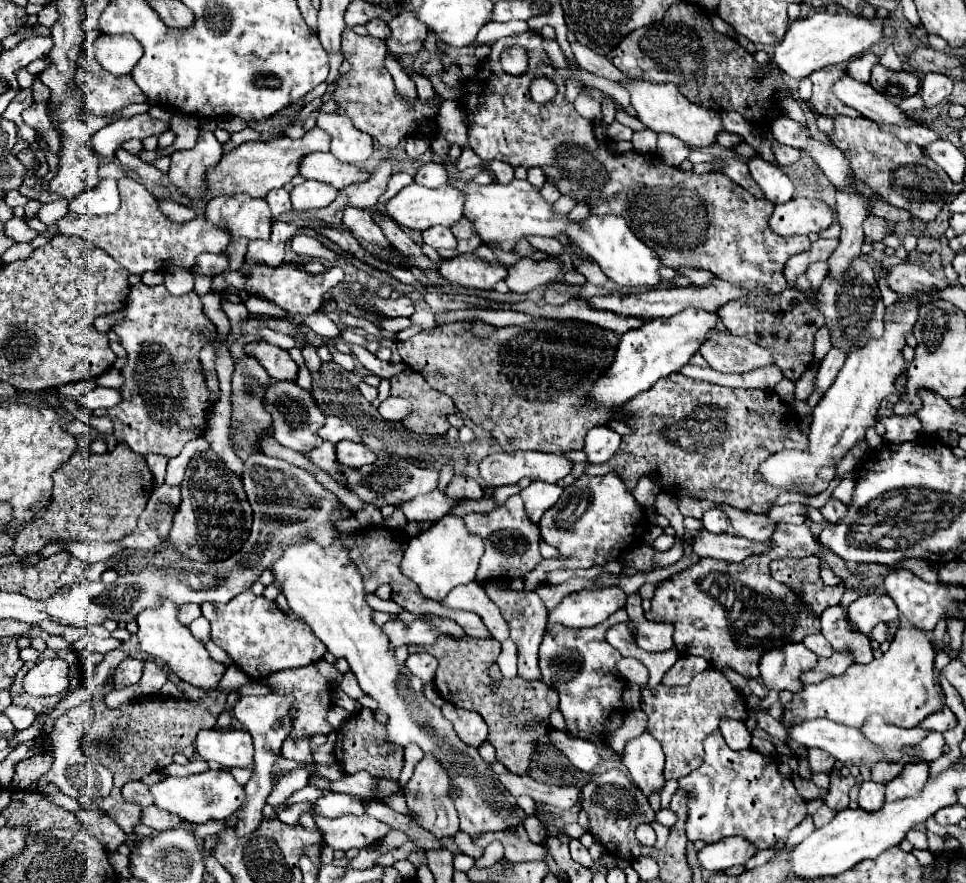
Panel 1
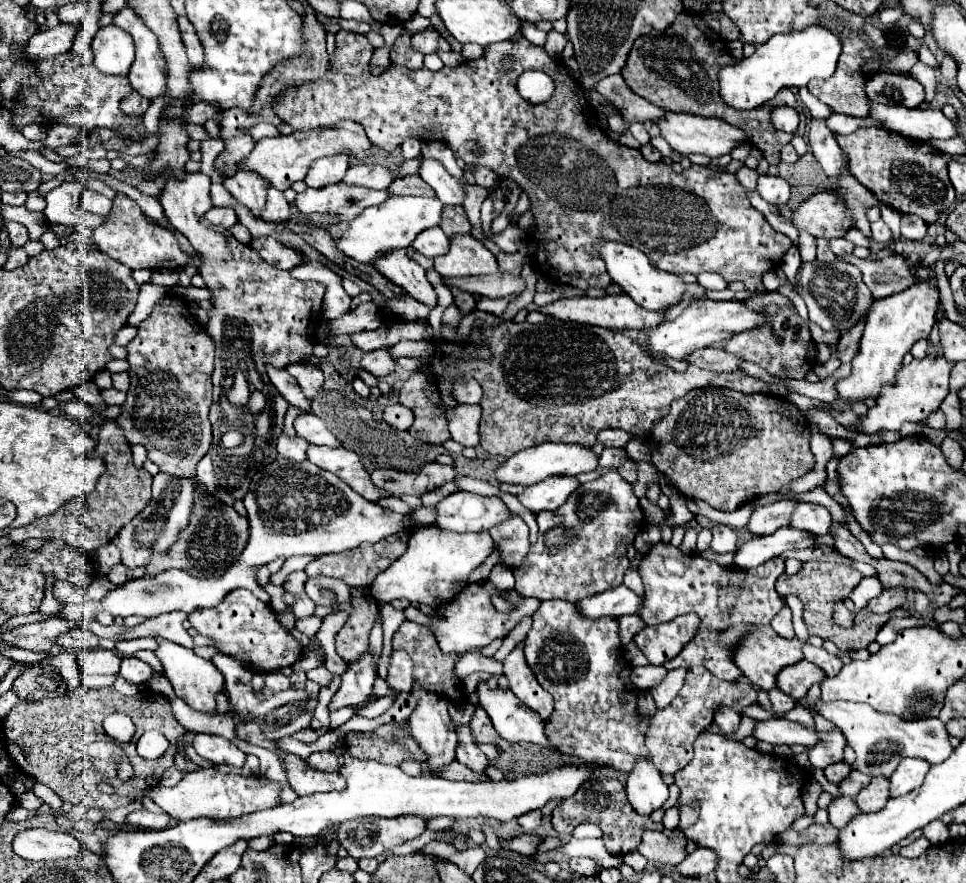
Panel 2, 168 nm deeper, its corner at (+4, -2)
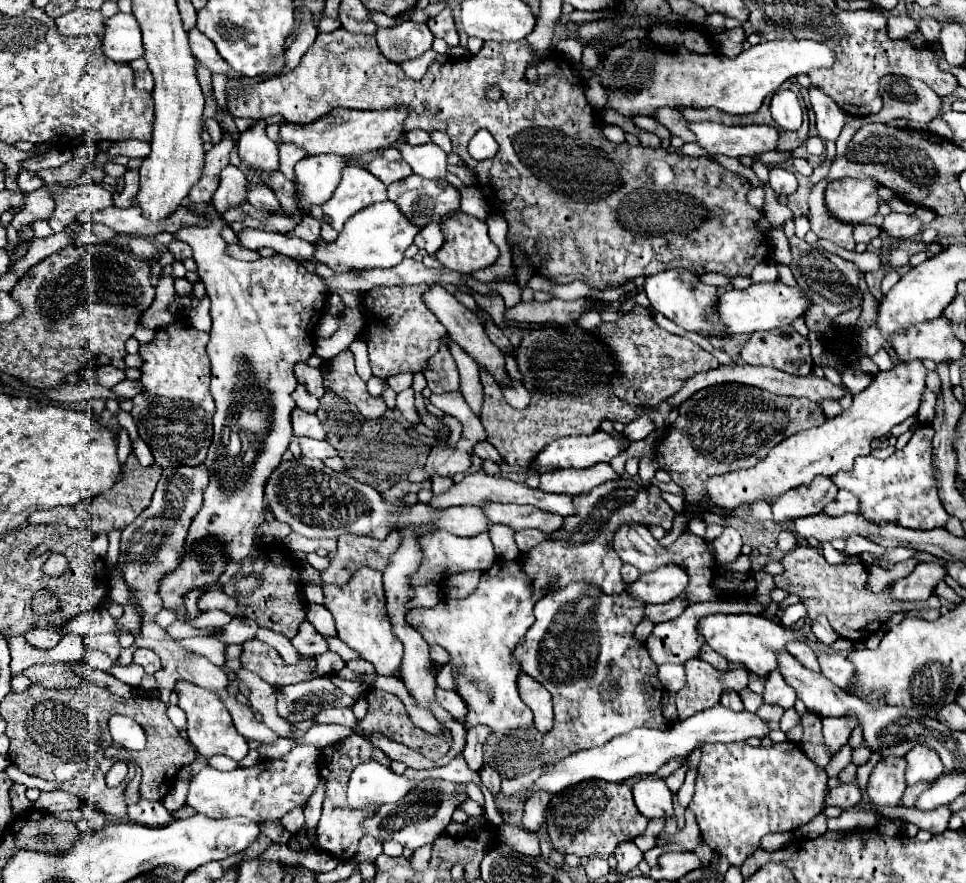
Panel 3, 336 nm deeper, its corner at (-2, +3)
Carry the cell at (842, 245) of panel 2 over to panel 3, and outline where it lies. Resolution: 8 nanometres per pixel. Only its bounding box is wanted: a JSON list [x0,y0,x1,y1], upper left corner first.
[854,224,882,244]

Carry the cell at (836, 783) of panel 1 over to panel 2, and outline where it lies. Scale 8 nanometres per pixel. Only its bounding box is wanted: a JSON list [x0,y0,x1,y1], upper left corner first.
[824,761,850,783]

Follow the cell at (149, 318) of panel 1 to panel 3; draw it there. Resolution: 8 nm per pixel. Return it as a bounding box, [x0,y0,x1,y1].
[132,322,214,468]

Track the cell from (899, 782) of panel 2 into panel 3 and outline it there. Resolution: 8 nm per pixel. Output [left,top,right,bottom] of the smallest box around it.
[906,744,944,786]

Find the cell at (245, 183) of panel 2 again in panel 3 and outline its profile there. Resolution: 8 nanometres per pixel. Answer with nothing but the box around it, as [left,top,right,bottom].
[238,120,278,172]

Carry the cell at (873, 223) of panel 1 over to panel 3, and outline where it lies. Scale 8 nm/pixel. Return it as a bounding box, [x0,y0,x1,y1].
[882,212,922,238]

